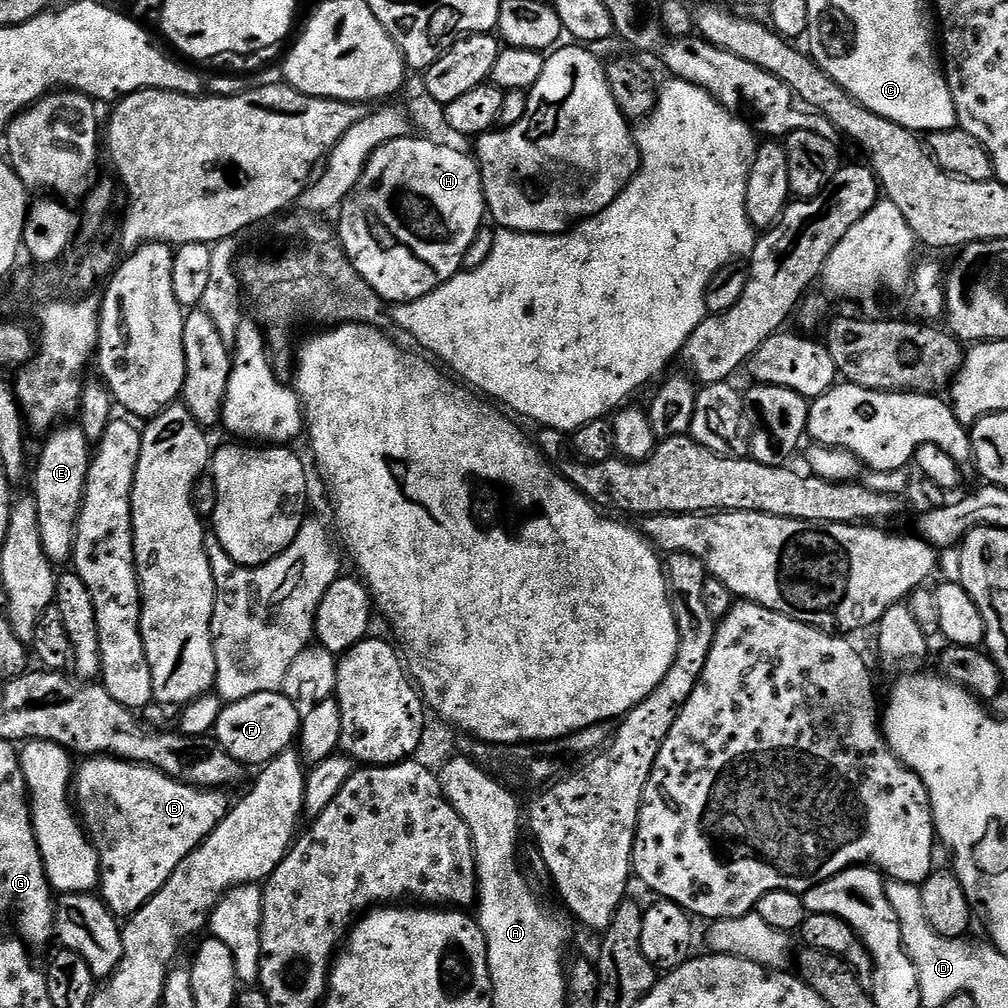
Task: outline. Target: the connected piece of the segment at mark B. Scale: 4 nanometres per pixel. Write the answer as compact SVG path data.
M94 756L74 772L74 807L88 839L100 859L99 895L117 918L133 916L178 870L178 866L214 831L228 813L229 793L215 788L195 788L178 782L147 764L131 764L115 756Z

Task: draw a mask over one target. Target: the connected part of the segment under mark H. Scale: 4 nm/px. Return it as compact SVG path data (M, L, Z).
M415 135L403 136L400 140L382 145L368 160L362 178L358 178L354 190L338 209L340 241L350 258L350 262L356 267L358 274L362 274L362 278L366 278L366 282L370 282L370 286L374 286L374 290L379 296L392 306L405 304L411 300L420 300L438 286L442 286L450 278L454 278L456 273L464 268L466 250L470 250L470 242L474 242L474 238L486 224L486 205L484 203L484 187L480 177L480 165L469 153L467 156L466 153L459 152L458 149L451 148L448 144L435 144L432 140L416 139Z

